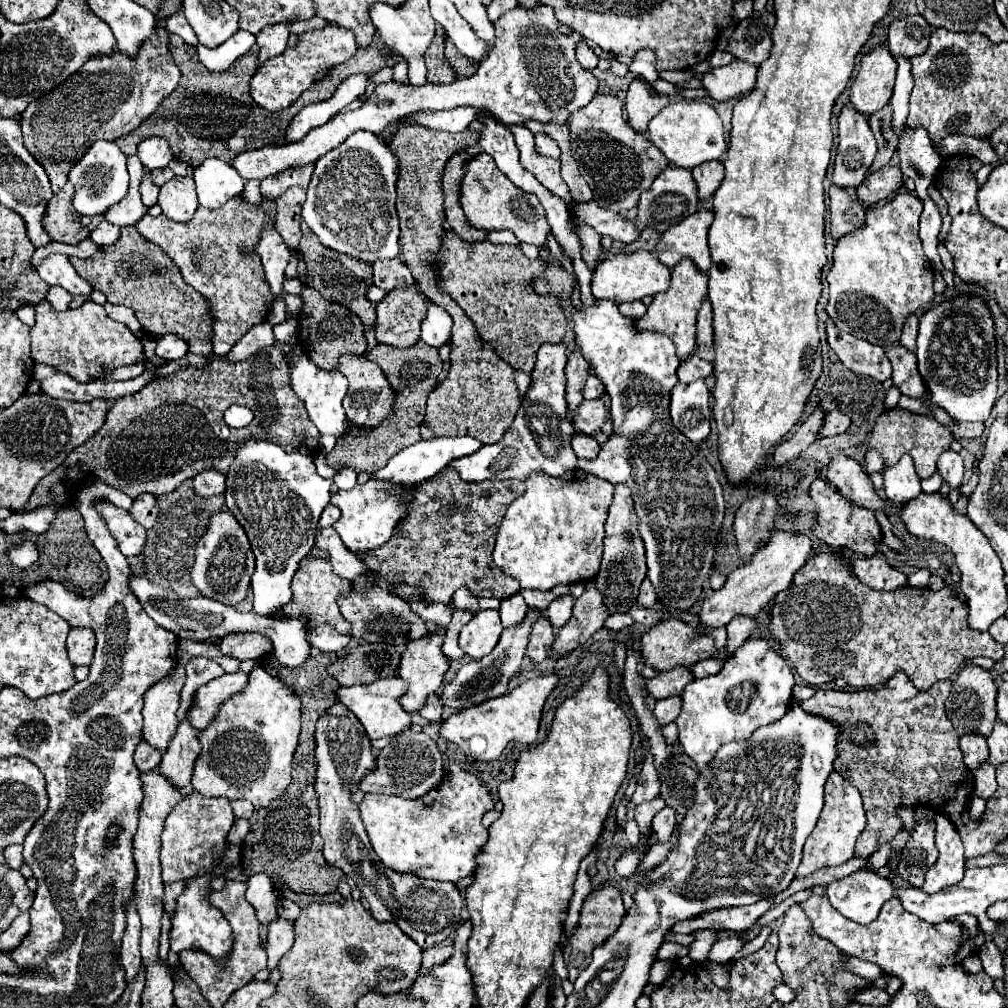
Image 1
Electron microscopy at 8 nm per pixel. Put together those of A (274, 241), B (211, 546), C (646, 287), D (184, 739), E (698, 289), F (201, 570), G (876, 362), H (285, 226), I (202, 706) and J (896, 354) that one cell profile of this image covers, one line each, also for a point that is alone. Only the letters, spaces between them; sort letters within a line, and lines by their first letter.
A
B F
C
D
E
G
H
I
J

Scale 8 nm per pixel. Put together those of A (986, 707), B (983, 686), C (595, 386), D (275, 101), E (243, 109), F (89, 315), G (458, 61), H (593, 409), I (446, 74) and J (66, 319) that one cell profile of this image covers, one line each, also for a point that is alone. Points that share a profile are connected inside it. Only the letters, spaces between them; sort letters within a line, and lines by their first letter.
A B
C
D
E
F J
G
H
I

